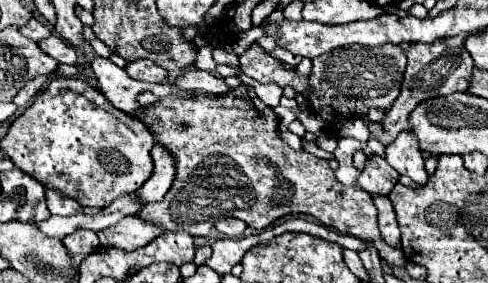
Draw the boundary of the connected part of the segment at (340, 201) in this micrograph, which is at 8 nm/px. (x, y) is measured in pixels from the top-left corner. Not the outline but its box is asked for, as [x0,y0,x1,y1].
[134,83,406,267]

